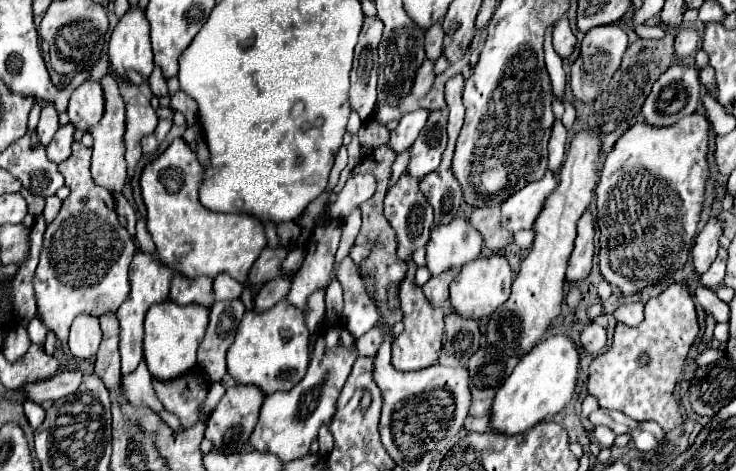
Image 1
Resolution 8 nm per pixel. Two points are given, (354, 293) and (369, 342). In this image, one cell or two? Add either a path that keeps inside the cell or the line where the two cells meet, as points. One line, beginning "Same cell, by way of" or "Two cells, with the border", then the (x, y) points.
Two cells, with the border (355, 339), (360, 338), (362, 335), (370, 331), (373, 327), (379, 325)

